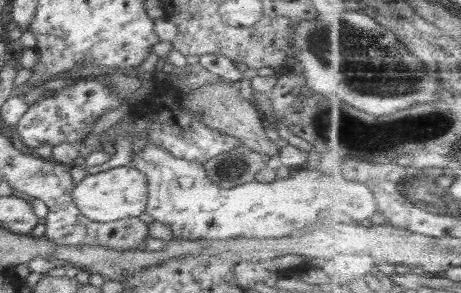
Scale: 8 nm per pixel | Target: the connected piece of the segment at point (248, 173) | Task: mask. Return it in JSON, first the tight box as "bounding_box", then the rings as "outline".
{"bounding_box":[204,145,270,189],"outline":[[[242,145],[208,159],[204,167],[212,183],[223,189],[231,189],[254,181],[256,173],[264,169],[270,159],[269,155]]]}

